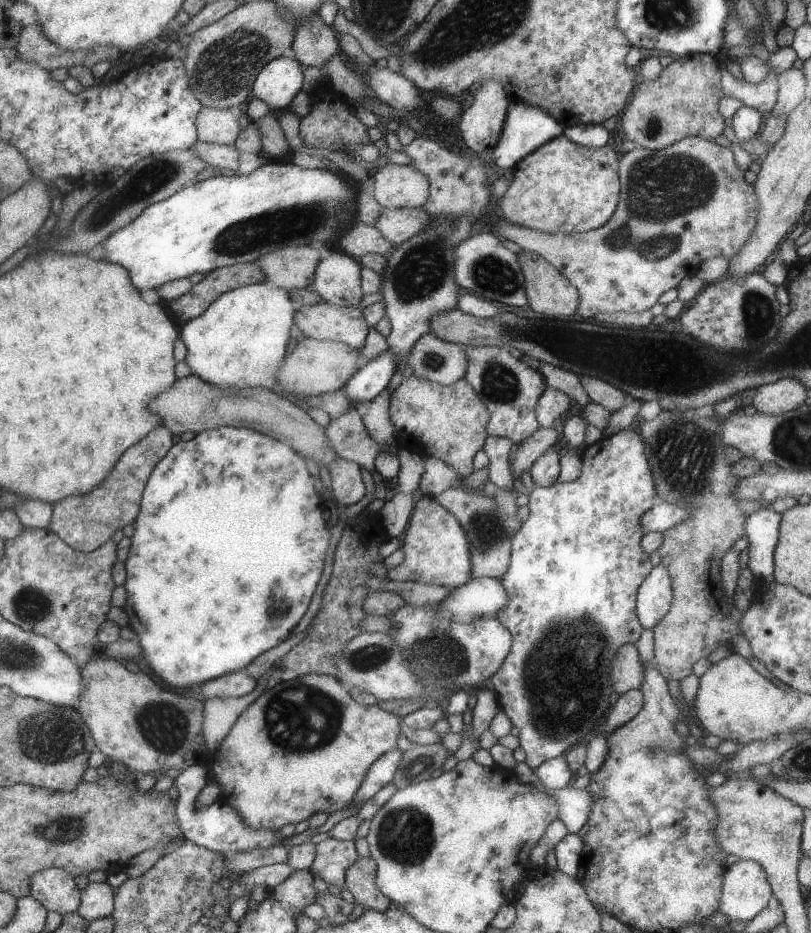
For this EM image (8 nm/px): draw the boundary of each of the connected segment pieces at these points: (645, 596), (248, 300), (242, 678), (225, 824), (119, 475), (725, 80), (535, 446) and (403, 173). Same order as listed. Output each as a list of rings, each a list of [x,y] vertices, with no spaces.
[[[665,559],[656,568],[652,568],[651,575],[647,577],[639,588],[635,608],[638,610],[639,622],[643,629],[652,628],[670,611],[673,600],[672,578],[669,574]]]
[[[266,282],[245,285],[232,291],[227,291],[211,303],[211,306],[198,317],[186,321],[183,325],[181,340],[188,348],[184,361],[190,367],[192,374],[201,380],[220,387],[265,387],[276,390],[274,374],[284,360],[287,346],[291,338],[290,330],[295,324],[295,312],[298,304],[287,289],[272,286]]]
[[[240,670],[208,680],[206,684],[200,685],[200,688],[208,699],[213,697],[238,699],[255,690],[256,686],[257,680],[248,676],[244,670]]]
[[[193,765],[187,770],[182,771],[182,774],[173,781],[173,784],[176,785],[179,791],[175,807],[175,818],[185,840],[191,841],[193,844],[207,850],[227,855],[234,855],[255,847],[266,849],[271,845],[283,845],[286,837],[281,838],[278,833],[279,831],[269,829],[254,831],[247,828],[239,818],[239,815],[226,804],[216,802],[211,806],[196,808],[194,806],[195,798],[209,782],[208,780],[206,782],[206,778],[208,778],[206,768],[200,765]]]
[[[158,426],[152,433],[124,452],[124,457],[113,474],[90,495],[74,496],[55,506],[52,528],[74,549],[90,553],[107,544],[118,530],[133,524],[141,512],[140,496],[146,490],[147,481],[155,468],[171,451],[172,432],[167,427]]]
[[[720,57],[718,64],[724,95],[735,96],[744,106],[754,108],[760,113],[771,113],[777,102],[779,74],[767,64],[769,69],[767,78],[757,84],[748,83],[734,78],[727,68],[727,63],[725,57]]]
[[[541,427],[531,438],[518,444],[516,456],[514,456],[514,464],[512,465],[514,470],[513,478],[515,479],[513,490],[517,494],[529,496],[531,490],[524,486],[519,476],[522,472],[529,471],[540,456],[553,449],[552,446],[554,446],[557,440],[559,440],[558,432],[554,428]]]
[[[387,164],[371,175],[369,191],[388,209],[423,207],[430,195],[430,181],[411,165]]]

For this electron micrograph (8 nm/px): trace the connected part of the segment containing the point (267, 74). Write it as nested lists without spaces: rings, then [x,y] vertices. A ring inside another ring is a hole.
[[[280,56],[265,67],[254,82],[253,89],[254,98],[264,101],[272,110],[287,109],[292,102],[292,98],[300,92],[302,88],[302,66],[295,59],[288,59]]]

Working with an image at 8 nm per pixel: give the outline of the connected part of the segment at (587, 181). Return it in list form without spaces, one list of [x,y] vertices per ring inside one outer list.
[[[562,134],[520,160],[512,170],[510,185],[498,206],[502,209],[504,221],[513,226],[548,235],[579,234],[604,226],[618,207],[622,180],[618,180],[618,156],[609,145],[598,149],[585,148]]]

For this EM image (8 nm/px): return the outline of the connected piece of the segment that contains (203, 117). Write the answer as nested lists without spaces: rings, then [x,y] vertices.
[[[204,107],[198,117],[198,142],[234,145],[240,136],[240,124],[233,110]]]

